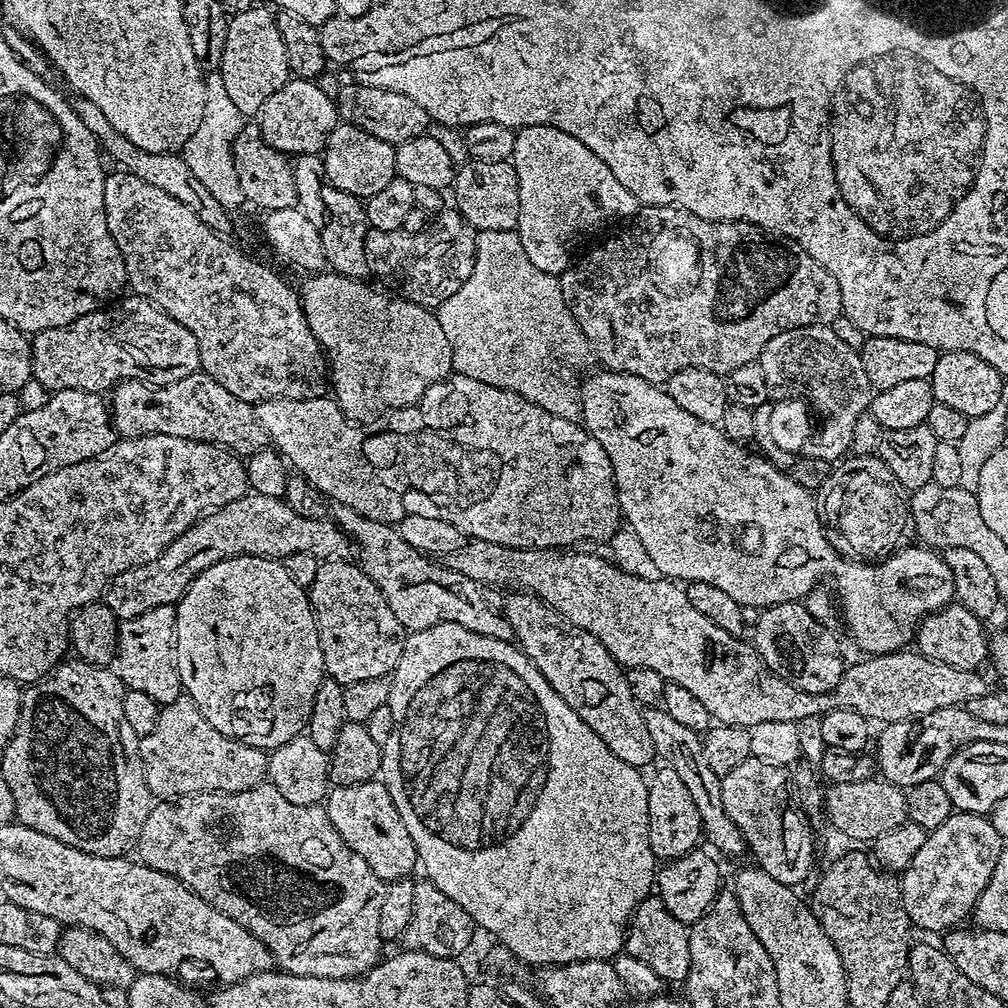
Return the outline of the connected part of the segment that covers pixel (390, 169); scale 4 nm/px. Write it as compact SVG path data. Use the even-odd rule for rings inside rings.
M337 123L336 129L332 131L326 142L322 155L325 181L333 184L338 190L346 190L346 194L357 198L378 194L397 177L395 147L353 124Z

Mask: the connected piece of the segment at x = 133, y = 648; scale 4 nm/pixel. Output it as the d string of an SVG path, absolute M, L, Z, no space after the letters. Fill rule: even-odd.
M176 605L154 606L138 618L130 618L120 624L116 639L114 671L125 689L138 690L154 698L154 702L166 705L182 694L180 675L176 669Z

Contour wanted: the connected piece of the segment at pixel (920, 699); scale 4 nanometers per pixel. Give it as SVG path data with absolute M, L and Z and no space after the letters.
M916 650L888 652L862 659L854 665L847 665L838 686L834 691L827 692L832 700L836 700L836 704L828 704L828 708L824 708L826 713L834 709L852 709L873 723L907 723L934 710L961 707L966 701L996 690L993 683L988 684L983 673L946 666Z

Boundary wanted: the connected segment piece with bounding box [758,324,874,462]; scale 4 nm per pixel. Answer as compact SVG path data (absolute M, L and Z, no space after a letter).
M819 324L786 330L770 338L770 342L766 342L762 350L758 363L762 366L762 374L766 378L766 390L773 401L802 400L817 417L820 415L824 419L818 424L820 444L816 442L811 445L810 455L835 462L852 452L854 428L858 418L862 418L869 411L874 395L874 390L866 378L866 370L862 370L862 358L857 349L846 346L846 342L840 341L831 326Z

